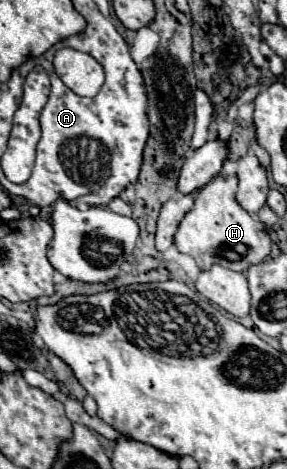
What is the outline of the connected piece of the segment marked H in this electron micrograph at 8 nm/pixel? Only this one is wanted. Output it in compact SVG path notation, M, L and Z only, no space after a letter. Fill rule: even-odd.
M216 176L198 192L198 196L194 196L194 208L178 224L174 246L182 254L192 256L200 270L210 270L212 264L220 264L234 272L244 272L246 266L258 264L270 254L270 234L264 230L256 216L246 214L246 210L238 206L234 198L236 186L236 176Z

